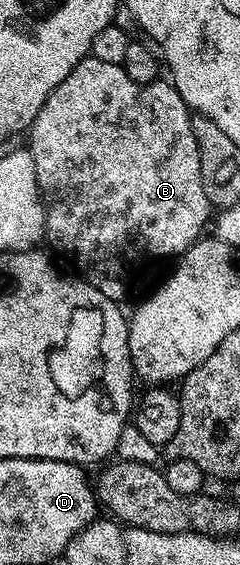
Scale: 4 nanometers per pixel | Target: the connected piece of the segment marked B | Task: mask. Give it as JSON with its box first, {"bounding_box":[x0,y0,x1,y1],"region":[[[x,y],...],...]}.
{"bounding_box":[27,55,211,302],"region":[[[91,55],[84,57],[73,68],[71,75],[47,95],[43,107],[39,107],[39,115],[35,115],[32,125],[27,130],[27,148],[31,159],[35,159],[35,175],[37,186],[45,203],[45,232],[48,240],[53,240],[61,248],[61,253],[74,265],[76,276],[86,281],[95,291],[99,291],[108,301],[124,302],[125,292],[129,289],[129,276],[133,268],[144,257],[171,257],[187,252],[198,238],[206,232],[205,224],[210,224],[211,206],[207,199],[207,191],[203,191],[203,171],[199,167],[199,147],[195,143],[193,117],[191,110],[179,95],[179,91],[168,80],[158,79],[149,85],[137,85],[127,75],[123,66],[115,63],[102,63]]]}

